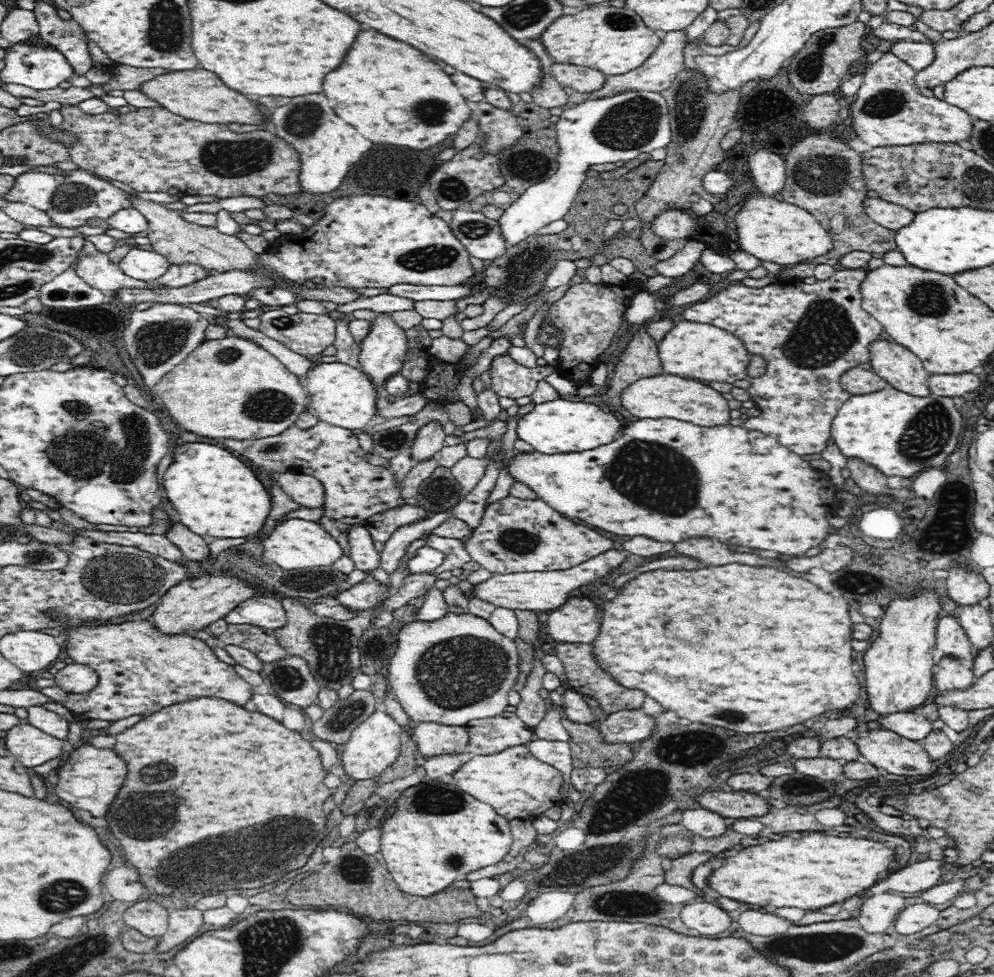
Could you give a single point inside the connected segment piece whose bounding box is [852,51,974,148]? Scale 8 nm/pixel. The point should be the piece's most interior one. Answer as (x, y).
(889, 111)

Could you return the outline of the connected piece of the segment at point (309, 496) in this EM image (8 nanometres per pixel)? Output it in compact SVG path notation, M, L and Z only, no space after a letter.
M279 474L278 482L282 490L292 498L292 500L305 506L308 509L323 506L325 498L324 486L314 476L306 474Z

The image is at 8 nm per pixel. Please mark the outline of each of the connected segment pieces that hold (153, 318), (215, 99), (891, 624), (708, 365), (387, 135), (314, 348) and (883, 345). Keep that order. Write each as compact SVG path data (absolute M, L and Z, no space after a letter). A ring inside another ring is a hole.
M153 303L145 310L130 313L130 322L123 330L124 344L150 392L162 376L186 360L186 356L205 341L210 324L210 317L178 303Z
M202 68L194 70L168 71L143 82L138 88L150 100L157 102L173 114L208 124L264 124L267 117L261 108L256 108L244 94L230 90L224 82L214 74Z
M932 592L910 600L898 598L886 608L880 636L863 655L868 702L880 716L919 710L932 697L932 646L936 644L938 612L940 602Z
M677 320L668 334L659 340L658 360L666 373L706 382L734 384L736 380L749 379L746 368L751 355L743 348L738 337L714 325Z
M366 30L366 32L360 32L356 42L352 44L350 52L346 54L342 66L334 72L330 72L328 76L324 76L322 80L322 92L328 96L330 107L334 110L337 116L342 118L345 122L350 122L350 126L353 126L361 135L369 139L374 144L398 144L398 146L408 146L408 148L414 148L414 150L424 150L424 148L430 148L437 145L442 140L446 140L449 134L456 134L460 127L466 122L472 119L473 113L469 106L469 100L464 97L464 94L460 91L460 87L457 83L453 82L450 75L440 69L440 66L430 60L428 55L422 56L422 51L416 47L410 46L406 42L398 42L398 39L390 38L388 35L380 34L376 30Z
M265 308L259 318L260 325L257 329L262 334L282 343L292 352L302 356L310 357L314 354L320 354L336 339L336 324L334 319L326 314L311 314L300 311L295 315L287 315L281 308Z
M875 339L868 346L872 370L888 381L889 386L912 395L931 395L929 372L922 360L898 342Z

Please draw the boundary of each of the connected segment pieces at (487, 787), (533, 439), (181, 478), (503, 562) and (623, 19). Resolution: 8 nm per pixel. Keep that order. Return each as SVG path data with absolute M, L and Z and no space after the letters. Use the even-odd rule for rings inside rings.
M527 745L510 746L496 754L469 755L449 780L462 792L493 806L498 814L510 821L533 819L560 804L560 788L564 784L562 773L551 764L538 760Z
M560 398L535 404L531 412L517 420L517 438L528 442L534 447L534 451L540 451L542 454L595 450L598 446L614 442L618 432L620 432L620 422L597 405Z
M184 444L170 455L174 462L164 474L163 486L184 526L194 534L214 538L244 538L260 530L272 500L254 470L214 444Z
M508 495L485 508L480 526L472 531L465 549L471 560L478 562L481 568L486 568L494 574L514 574L516 572L544 572L553 570L568 570L586 562L603 551L610 550L612 543L602 534L594 532L589 526L574 524L569 519L548 506L542 499L522 500Z
M594 5L574 16L560 16L541 35L541 44L557 63L570 63L599 70L606 75L621 75L642 66L656 51L661 39L630 8Z

